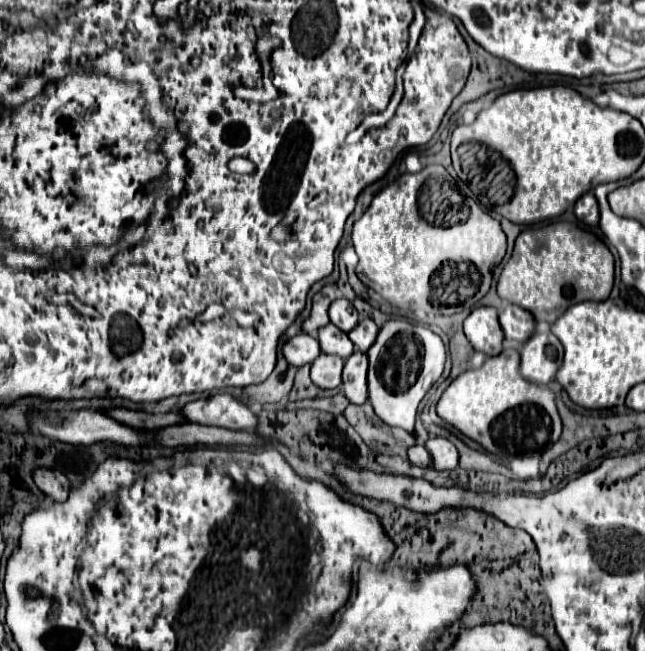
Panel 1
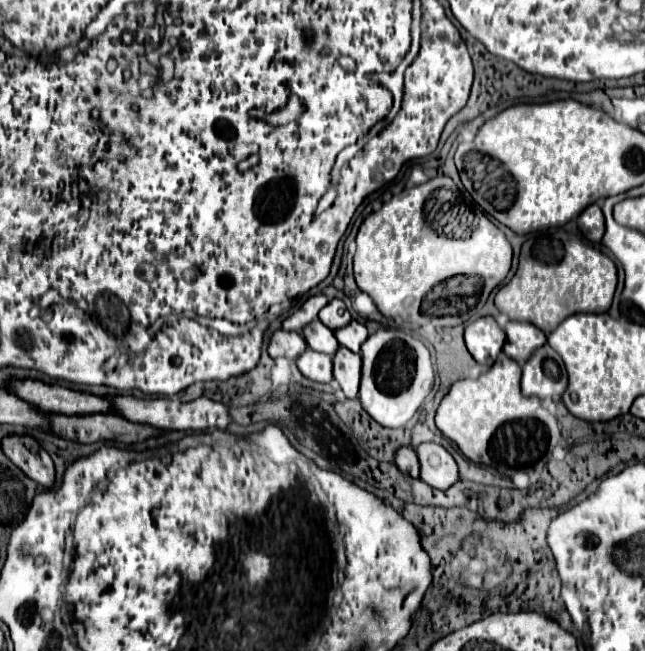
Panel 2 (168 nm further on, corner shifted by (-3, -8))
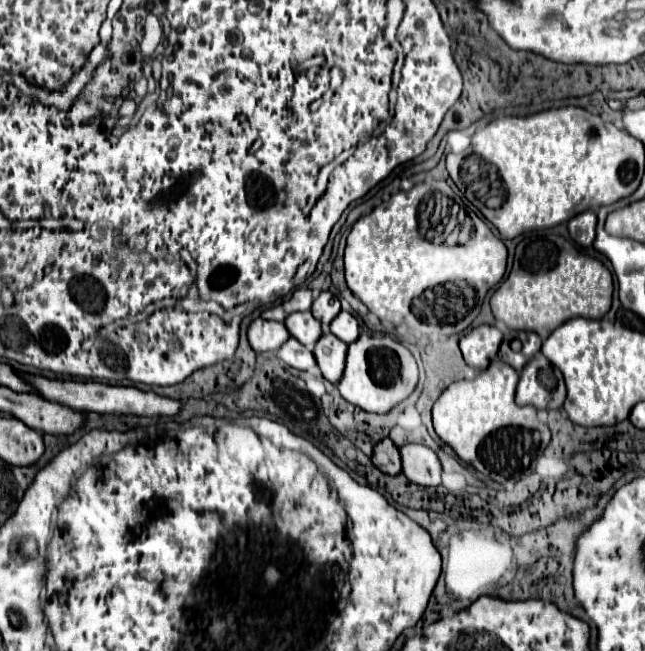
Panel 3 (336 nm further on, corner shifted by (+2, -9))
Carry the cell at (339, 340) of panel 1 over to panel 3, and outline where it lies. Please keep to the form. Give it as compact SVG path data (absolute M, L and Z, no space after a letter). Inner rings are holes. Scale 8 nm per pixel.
M310 311L288 315L284 325L288 327L288 331L294 339L298 339L304 347L314 351L316 339L320 339L320 335L322 335L322 327L320 327L320 321L316 321Z

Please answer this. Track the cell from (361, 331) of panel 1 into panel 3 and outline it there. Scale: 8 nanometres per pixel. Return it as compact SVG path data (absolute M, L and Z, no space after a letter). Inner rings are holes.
M342 311L330 323L330 333L334 333L338 339L342 339L346 345L350 345L350 343L354 343L358 339L358 321L350 313Z

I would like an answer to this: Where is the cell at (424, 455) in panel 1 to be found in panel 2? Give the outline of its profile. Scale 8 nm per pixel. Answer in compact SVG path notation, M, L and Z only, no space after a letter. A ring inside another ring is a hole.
M401 446L397 450L395 464L403 474L409 474L411 478L419 478L419 462L417 462L417 454L411 446Z

